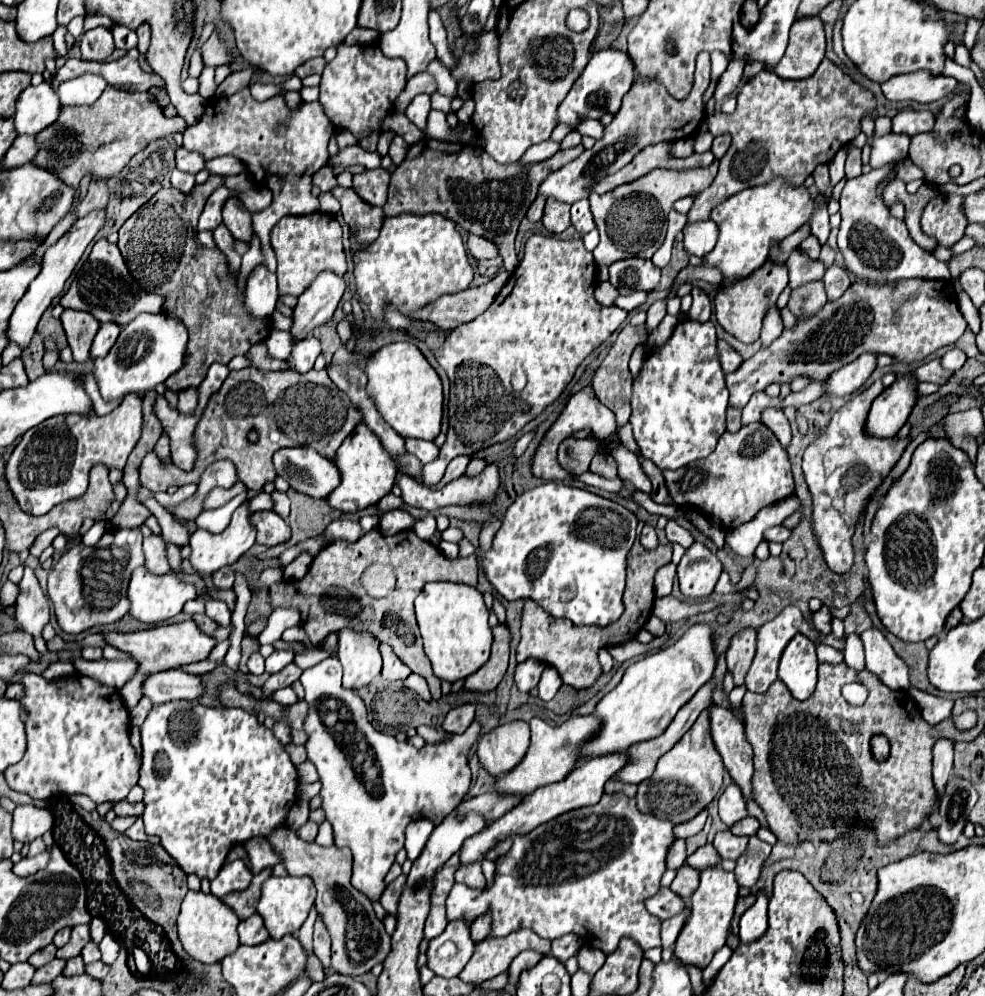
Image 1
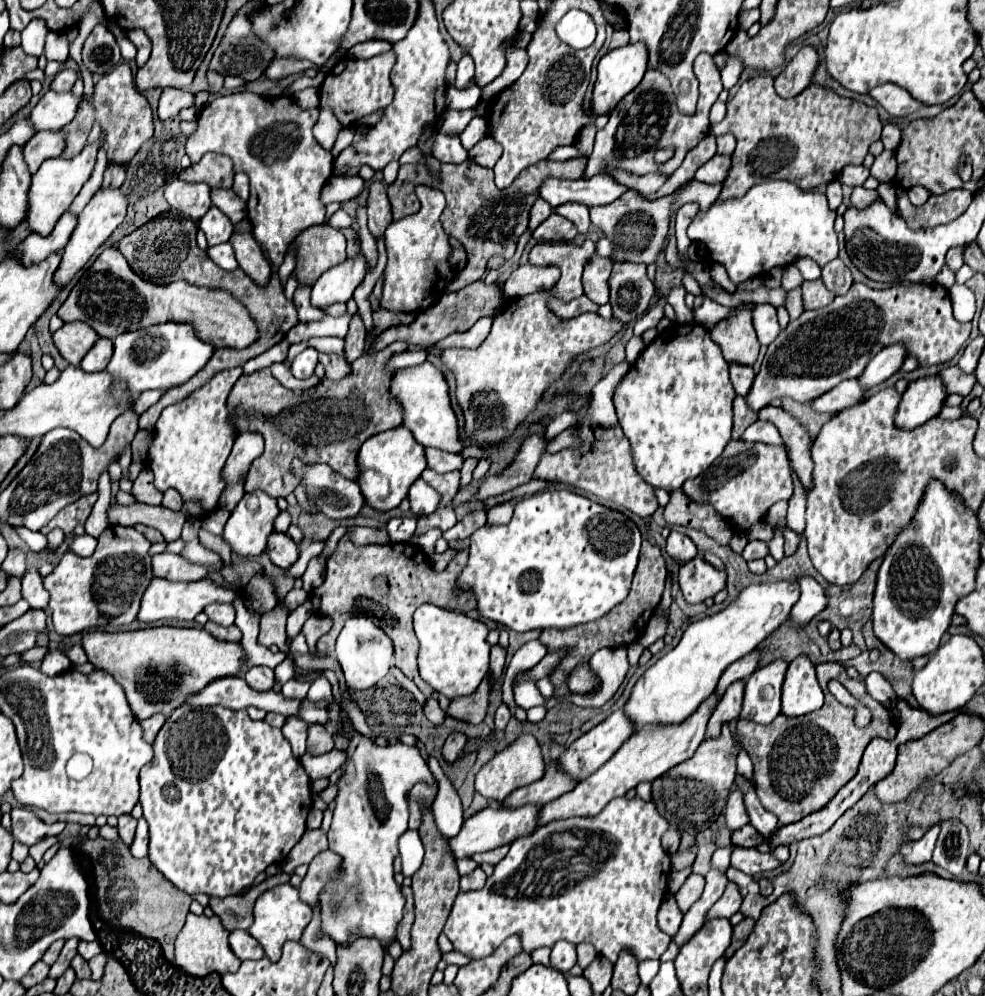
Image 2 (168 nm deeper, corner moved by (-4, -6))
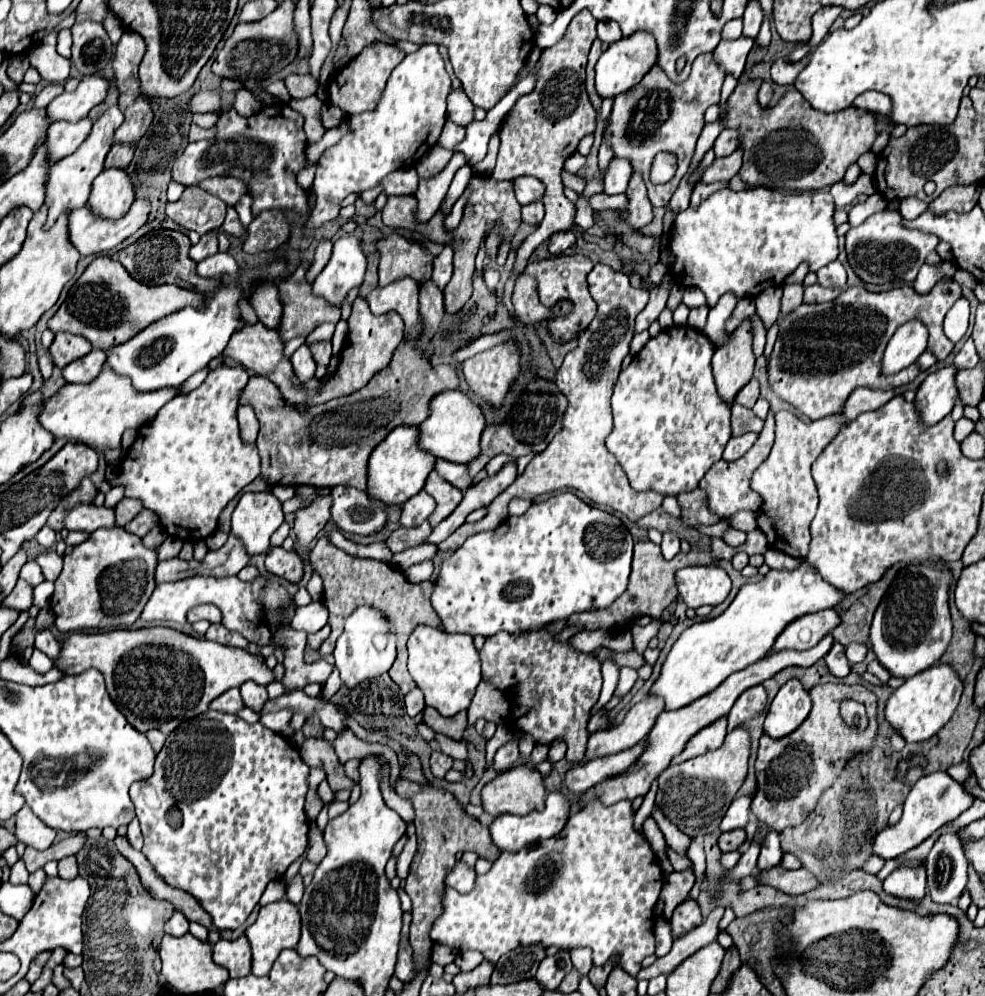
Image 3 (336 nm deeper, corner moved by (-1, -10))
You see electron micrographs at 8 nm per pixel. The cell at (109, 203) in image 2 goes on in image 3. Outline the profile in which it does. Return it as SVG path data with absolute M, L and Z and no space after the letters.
M107 168L103 170L93 186L89 196L89 206L99 218L121 218L135 200L133 182L123 168Z

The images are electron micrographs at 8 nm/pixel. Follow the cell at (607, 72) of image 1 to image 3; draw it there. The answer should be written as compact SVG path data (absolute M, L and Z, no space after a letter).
M637 32L637 34L631 34L629 38L621 38L621 40L613 42L601 54L601 58L597 60L597 66L595 66L597 92L603 98L615 98L617 94L633 88L649 72L649 68L653 68L655 62L657 62L657 44L649 32Z

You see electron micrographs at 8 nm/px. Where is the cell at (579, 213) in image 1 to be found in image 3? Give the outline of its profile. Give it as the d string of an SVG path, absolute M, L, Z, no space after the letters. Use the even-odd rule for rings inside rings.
M581 10L575 15L563 39L555 46L543 50L535 90L517 100L517 104L509 112L507 122L499 128L501 148L499 148L497 166L491 176L495 180L509 180L509 178L529 174L541 180L545 186L545 194L543 194L545 218L537 226L537 230L517 250L517 258L511 270L511 274L515 276L523 274L531 252L543 240L547 240L555 232L563 232L573 226L575 208L563 194L561 170L563 170L563 162L571 154L575 154L579 140L585 138L587 134L593 134L597 124L597 112L591 106L585 90L585 64L587 64L589 48L593 40L597 38L595 26L597 26L597 20L591 16L589 10ZM579 38L585 38L585 40L579 40Z

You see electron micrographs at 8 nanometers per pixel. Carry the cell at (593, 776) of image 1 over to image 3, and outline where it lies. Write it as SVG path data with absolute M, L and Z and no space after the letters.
M827 634L817 646L813 646L813 648L809 648L809 650L803 650L803 652L799 652L799 650L773 652L773 654L761 658L761 662L755 662L753 666L747 666L745 670L741 670L741 672L737 672L737 674L731 674L725 682L721 682L721 686L719 686L717 690L713 690L713 694L705 694L705 698L701 698L701 700L697 700L697 702L691 702L689 706L683 706L681 710L663 712L663 714L657 718L653 730L649 732L649 736L647 736L647 750L639 756L639 760L637 760L627 772L623 772L623 774L619 774L619 776L615 776L615 778L609 778L609 780L605 780L605 782L593 786L591 790L583 792L583 802L587 804L587 802L591 802L593 798L601 798L603 804L609 806L609 804L615 804L615 802L619 802L619 800L623 800L623 798L633 800L633 798L637 798L637 796L645 796L647 790L649 790L649 786L651 786L651 782L669 766L671 758L677 756L677 754L685 748L687 740L689 740L691 736L695 736L699 730L703 730L705 726L709 726L711 722L715 722L717 718L727 716L729 710L731 710L731 706L735 704L735 700L737 700L737 696L739 696L741 692L745 692L747 688L753 688L753 686L757 686L757 684L763 684L765 680L773 678L773 674L781 672L783 668L789 668L789 666L809 668L809 666L813 666L815 662L819 662L819 660L831 650L833 642L835 642L833 636Z

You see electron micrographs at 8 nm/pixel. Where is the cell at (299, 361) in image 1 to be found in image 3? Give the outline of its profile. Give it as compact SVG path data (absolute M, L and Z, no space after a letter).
M301 346L293 356L291 356L291 362L293 362L293 368L295 368L295 374L301 382L307 382L313 378L315 374L315 360L311 356L311 350L309 346Z

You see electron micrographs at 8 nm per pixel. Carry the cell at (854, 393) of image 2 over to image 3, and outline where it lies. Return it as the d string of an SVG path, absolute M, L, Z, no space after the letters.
M857 388L857 390L853 390L853 394L849 396L849 400L845 402L843 416L845 416L847 420L855 420L855 418L857 418L859 414L863 414L863 412L879 410L879 408L885 406L893 396L897 396L893 390Z

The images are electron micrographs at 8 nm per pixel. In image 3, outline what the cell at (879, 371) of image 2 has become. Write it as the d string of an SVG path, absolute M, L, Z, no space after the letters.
M909 320L897 328L887 344L883 358L883 374L897 374L899 370L917 362L927 348L929 332L921 320Z

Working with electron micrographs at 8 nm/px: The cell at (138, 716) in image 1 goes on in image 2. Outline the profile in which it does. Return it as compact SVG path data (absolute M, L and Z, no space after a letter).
M154 714L152 718L146 718L144 722L140 722L140 726L142 726L142 734L144 734L144 740L146 740L146 742L150 742L150 744L154 742L154 738L156 738L158 730L162 728L164 720L166 720L164 714Z

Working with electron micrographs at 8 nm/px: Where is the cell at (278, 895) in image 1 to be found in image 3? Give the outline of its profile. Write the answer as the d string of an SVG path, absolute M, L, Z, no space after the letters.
M281 900L281 902L269 904L269 906L263 906L259 910L257 920L245 932L245 936L247 936L249 944L251 944L251 954L253 954L251 972L255 976L269 974L269 970L271 970L273 962L277 960L279 952L285 950L285 948L295 948L297 946L297 942L299 942L299 928L301 928L301 918L299 918L297 906L291 904L289 900Z

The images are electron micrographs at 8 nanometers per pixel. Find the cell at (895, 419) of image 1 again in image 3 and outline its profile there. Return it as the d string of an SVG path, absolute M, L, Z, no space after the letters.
M945 366L925 378L925 382L917 390L915 408L923 416L925 424L937 424L941 418L951 414L955 400L959 396L955 386L957 368Z

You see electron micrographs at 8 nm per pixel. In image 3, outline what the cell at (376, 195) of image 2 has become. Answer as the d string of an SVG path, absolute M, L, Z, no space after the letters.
M391 234L377 242L381 264L379 264L379 286L387 286L395 280L411 276L423 284L431 278L433 256L421 246L409 244L403 236Z

